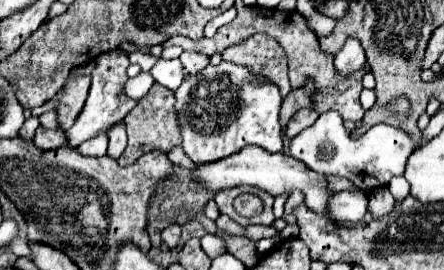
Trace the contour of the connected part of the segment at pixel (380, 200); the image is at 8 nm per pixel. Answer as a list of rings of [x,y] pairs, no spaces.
[[[381,186],[381,188],[375,188],[373,192],[369,192],[369,212],[381,212],[383,216],[387,216],[395,206],[395,200],[389,192],[387,186]]]

